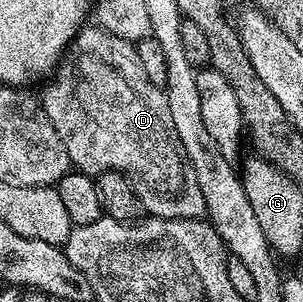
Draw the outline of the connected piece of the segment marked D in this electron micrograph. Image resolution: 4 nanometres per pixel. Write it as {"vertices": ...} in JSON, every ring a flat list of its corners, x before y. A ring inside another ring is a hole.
{"vertices":[[84,25,75,34,74,41,67,47,63,58,59,60,59,66,55,68,53,74,46,80,45,86,47,88,44,89,43,95,41,94,43,108,49,117,49,121,53,121,53,129,57,129,61,141,65,141,65,149,69,153,74,170,82,171,83,174,92,177,98,177,105,171,122,171,131,182,131,187,140,201,142,210,151,217,174,219,182,216,184,213,195,213,198,212,195,210,200,210,199,187,195,184,195,174,191,168,191,163,187,159,187,154,183,152,183,146,179,143,177,133,173,129,173,117,169,117,169,101,167,100,166,90,153,85,153,81,149,81,149,77,145,77,145,68,141,65,141,57,136,44,125,41,121,37,113,37,113,33,109,33,98,25]]}

